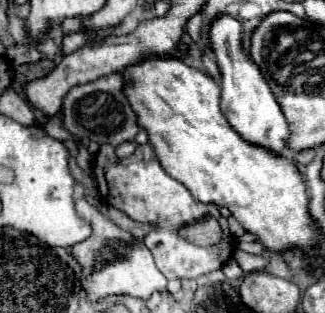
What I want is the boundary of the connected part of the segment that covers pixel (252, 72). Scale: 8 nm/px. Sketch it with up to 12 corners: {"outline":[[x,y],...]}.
{"outline":[[241,22],[211,24],[221,110],[249,144],[283,154],[289,128]]}

